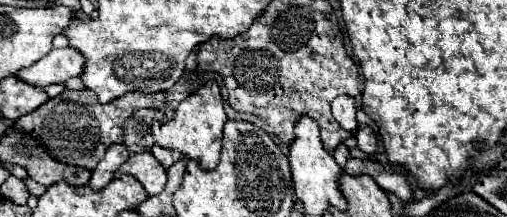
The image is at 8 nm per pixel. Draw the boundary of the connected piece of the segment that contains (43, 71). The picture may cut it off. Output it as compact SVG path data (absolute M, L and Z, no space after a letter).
M63 47L53 49L45 57L41 57L35 65L21 69L17 75L35 87L47 87L53 83L65 83L71 77L79 77L83 73L83 55L77 49Z

